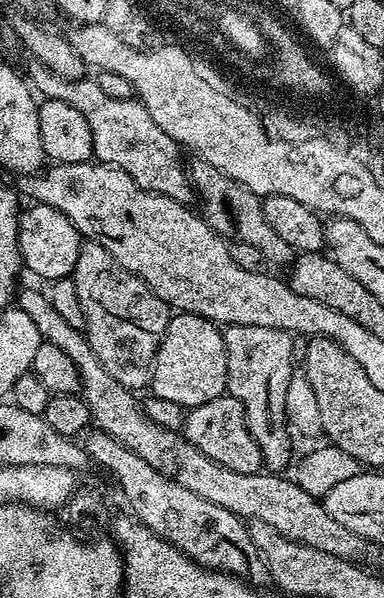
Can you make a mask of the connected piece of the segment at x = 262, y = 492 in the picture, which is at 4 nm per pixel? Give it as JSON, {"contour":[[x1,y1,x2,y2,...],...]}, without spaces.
{"contour":[[21,287,18,292,18,307,38,326,44,342,58,346,58,350,65,351,74,362,80,372,82,399,88,404,88,415,94,421,95,427,110,434,110,438,122,442,122,446,126,446,134,454,138,454,144,465,154,466,154,470,178,482,178,486,194,490,194,494,230,510,235,516,248,522,266,522,266,526,274,526,278,534,294,542,314,546,314,550,334,554,343,560,352,560,366,547,361,536,342,526,342,522,337,522,316,496,311,496,299,488,295,479,288,477,287,480,284,474,273,474,268,470,254,474,238,474,238,470,226,470,226,466,206,458,206,454,202,454,202,450,194,447,179,431,164,429,151,421,138,400,136,402,132,397,135,395,122,387,117,380,110,378,106,366,98,362,87,335,81,329,70,326,70,322,66,322,66,318,62,318,62,314,54,310,51,299,45,293,43,296,36,288]]}

